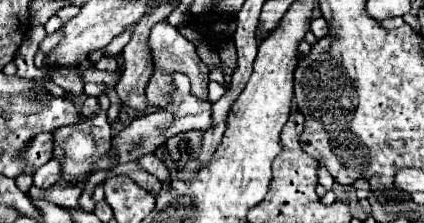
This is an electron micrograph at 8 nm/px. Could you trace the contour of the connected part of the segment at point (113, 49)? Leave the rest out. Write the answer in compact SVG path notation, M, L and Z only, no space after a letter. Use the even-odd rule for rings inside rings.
M128 27L128 29L126 29L126 33L118 35L118 39L114 39L114 41L104 49L104 51L106 51L106 55L118 55L118 53L122 51L122 47L130 41L130 35L132 35L130 31L132 31L132 27Z

